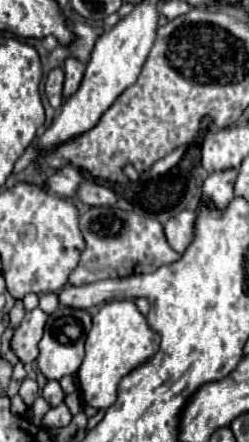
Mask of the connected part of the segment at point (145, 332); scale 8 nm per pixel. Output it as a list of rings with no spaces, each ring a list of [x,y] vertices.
[[[132,300],[106,302],[92,318],[92,330],[86,338],[86,356],[76,372],[84,404],[98,410],[110,408],[116,402],[118,382],[138,366],[152,360],[158,352],[158,346],[160,336],[148,328],[146,318],[138,312]]]

